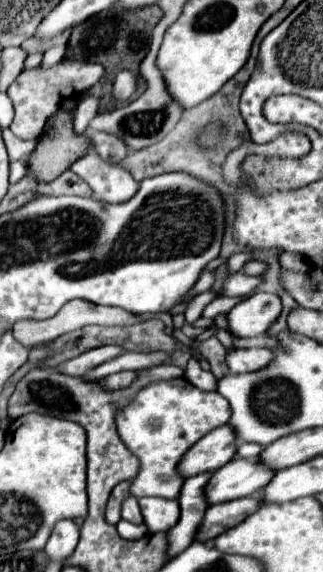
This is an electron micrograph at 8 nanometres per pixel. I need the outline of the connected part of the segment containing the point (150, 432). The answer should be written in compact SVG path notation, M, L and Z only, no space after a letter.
M185 378L169 382L153 382L135 396L135 400L117 414L119 436L127 448L141 460L139 474L131 480L131 494L135 498L161 496L177 500L183 478L177 466L183 454L205 434L227 424L231 408L219 392L203 392L195 386L187 386Z

